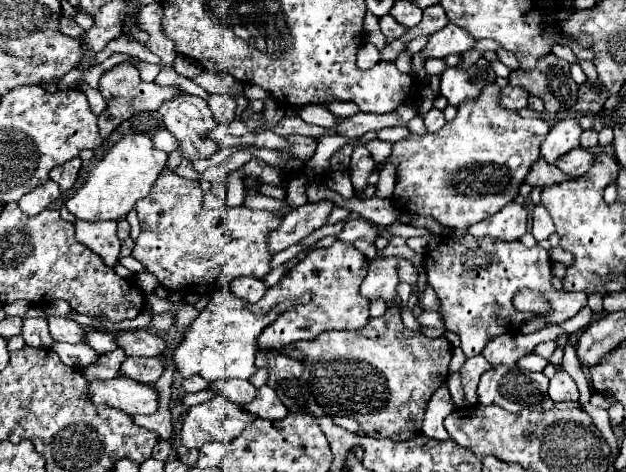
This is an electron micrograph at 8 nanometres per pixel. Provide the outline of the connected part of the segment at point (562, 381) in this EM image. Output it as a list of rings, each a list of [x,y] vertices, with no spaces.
[[[556,366],[556,374],[550,380],[548,394],[554,402],[572,402],[578,400],[578,388],[574,380],[568,376],[568,372],[562,366]]]

